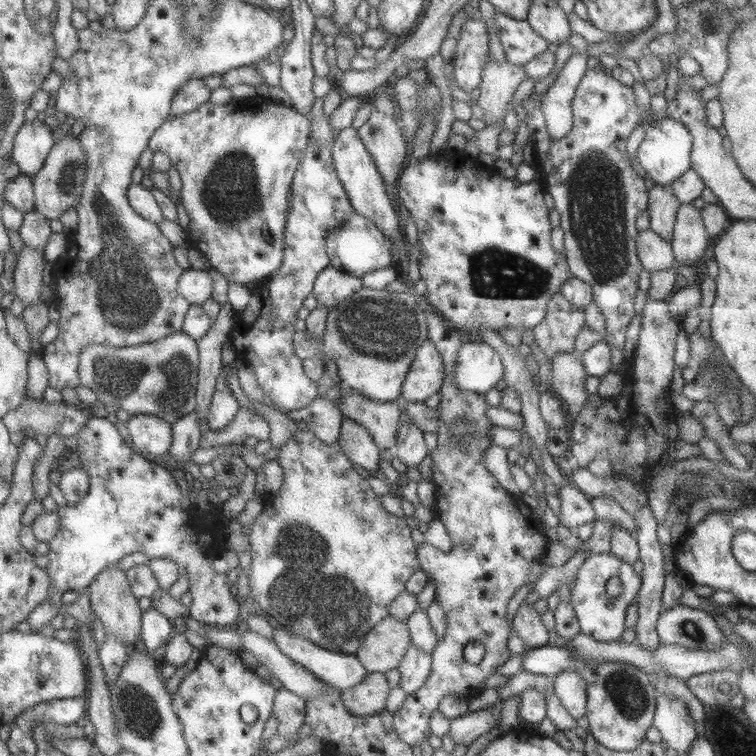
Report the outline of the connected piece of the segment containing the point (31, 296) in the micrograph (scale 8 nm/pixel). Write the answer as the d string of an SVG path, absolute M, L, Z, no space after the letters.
M25 246L16 270L16 294L30 306L42 303L47 258L44 251Z

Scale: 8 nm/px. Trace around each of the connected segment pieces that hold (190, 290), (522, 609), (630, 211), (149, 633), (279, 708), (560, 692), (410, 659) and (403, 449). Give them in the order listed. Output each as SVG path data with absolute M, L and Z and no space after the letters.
M189 268L180 281L180 290L192 304L204 305L214 299L216 279L211 271Z
M524 601L520 604L515 616L516 632L528 647L543 647L548 642L546 626L542 624L543 617L534 604Z
M586 69L573 98L573 125L568 134L558 140L552 138L547 127L546 113L543 111L543 97L528 95L523 100L526 110L524 122L536 143L536 168L542 173L545 187L552 195L554 208L561 215L561 228L565 234L563 256L572 276L587 282L593 288L593 302L598 305L606 319L604 339L610 348L624 350L626 328L634 318L634 297L638 292L638 278L643 269L637 255L636 218L647 210L648 191L644 179L634 171L626 151L626 143L635 126L641 120L641 110L637 107L632 86L618 82L612 75L598 69Z
M150 608L143 616L143 646L149 652L167 646L175 634L175 622L156 608Z
M279 684L275 714L279 720L279 734L287 740L295 738L306 726L308 718L307 698L288 690Z
M561 672L553 686L566 712L576 720L586 715L587 686L586 679L577 672Z
M416 644L412 645L399 668L401 688L409 695L416 694L432 676L434 663L433 654Z
M405 420L399 436L399 450L395 453L408 466L412 468L420 466L428 456L431 456L424 431L418 425L414 425L412 421Z

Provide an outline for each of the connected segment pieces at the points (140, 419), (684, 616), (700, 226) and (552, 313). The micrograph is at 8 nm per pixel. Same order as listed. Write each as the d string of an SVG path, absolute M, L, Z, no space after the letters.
M136 415L128 424L134 444L143 451L148 451L157 457L171 452L175 441L175 424L162 420L160 416Z
M686 605L663 610L656 630L662 643L703 651L720 650L726 639L710 612Z
M693 203L681 204L677 210L673 239L670 244L676 265L694 265L702 257L710 242L701 209Z
M558 291L550 300L547 318L533 328L535 344L552 364L558 352L575 352L576 337L586 325L583 309L577 309Z

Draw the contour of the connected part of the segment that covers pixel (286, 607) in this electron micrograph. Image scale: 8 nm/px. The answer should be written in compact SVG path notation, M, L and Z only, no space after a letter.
M312 429L307 431L299 430L283 446L278 460L285 466L286 483L284 483L280 493L267 495L266 510L258 517L252 526L252 556L254 561L250 572L251 591L254 603L259 611L269 613L271 616L294 634L306 637L328 650L345 652L346 654L357 654L359 648L363 646L363 638L368 633L375 630L381 623L391 615L391 606L402 592L406 592L410 579L420 568L420 558L414 534L412 530L416 523L406 516L400 517L386 510L382 504L380 496L374 492L372 484L368 478L364 478L352 462L343 445L326 444Z

